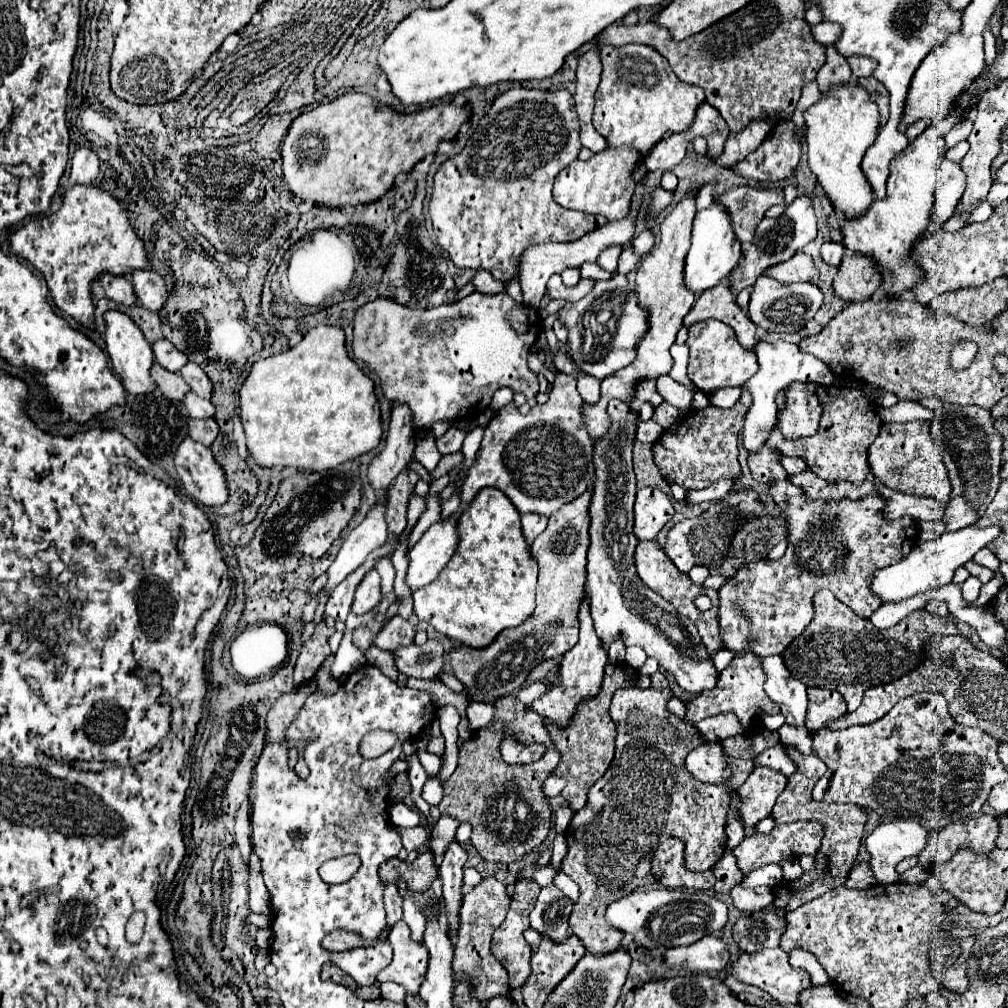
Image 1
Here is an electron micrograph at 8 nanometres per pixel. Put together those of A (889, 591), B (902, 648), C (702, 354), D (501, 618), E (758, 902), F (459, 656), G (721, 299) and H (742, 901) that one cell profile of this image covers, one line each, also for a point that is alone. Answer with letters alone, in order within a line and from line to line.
A
B
C
D
E H
F
G

